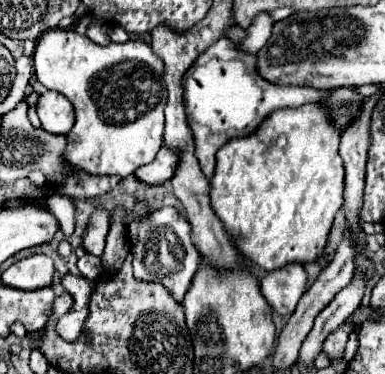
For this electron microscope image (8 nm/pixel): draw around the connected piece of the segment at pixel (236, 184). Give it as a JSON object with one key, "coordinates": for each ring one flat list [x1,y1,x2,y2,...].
{"coordinates":[[321,103,277,109,269,113,251,135,233,137,219,149,215,175,211,179,211,207,243,257,251,259,263,271,273,271,287,265,287,261,307,263,323,253,331,221,343,205,345,191,345,169,337,149,339,129,331,123]]}

